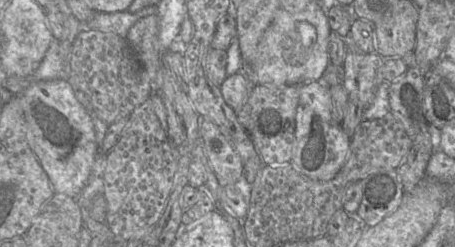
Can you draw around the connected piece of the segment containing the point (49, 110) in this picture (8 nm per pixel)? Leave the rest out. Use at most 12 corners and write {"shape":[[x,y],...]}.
{"shape":[[66,78],[18,96],[55,194],[77,199],[97,141]]}

